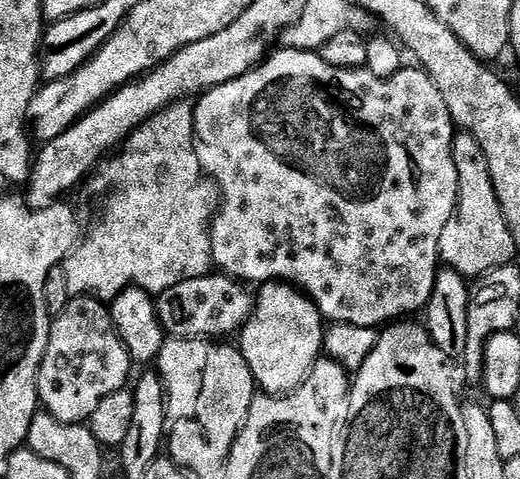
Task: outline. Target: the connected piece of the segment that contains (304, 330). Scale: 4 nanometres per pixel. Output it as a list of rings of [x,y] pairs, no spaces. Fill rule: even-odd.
[[[264,284],[259,287],[260,295],[254,298],[252,313],[248,321],[238,331],[238,349],[242,352],[245,360],[264,360],[260,362],[260,368],[250,368],[257,387],[261,391],[273,396],[288,393],[295,390],[297,386],[307,377],[313,363],[315,363],[324,349],[324,332],[326,329],[325,319],[321,318],[320,311],[307,294],[299,291],[294,286],[287,284]]]

